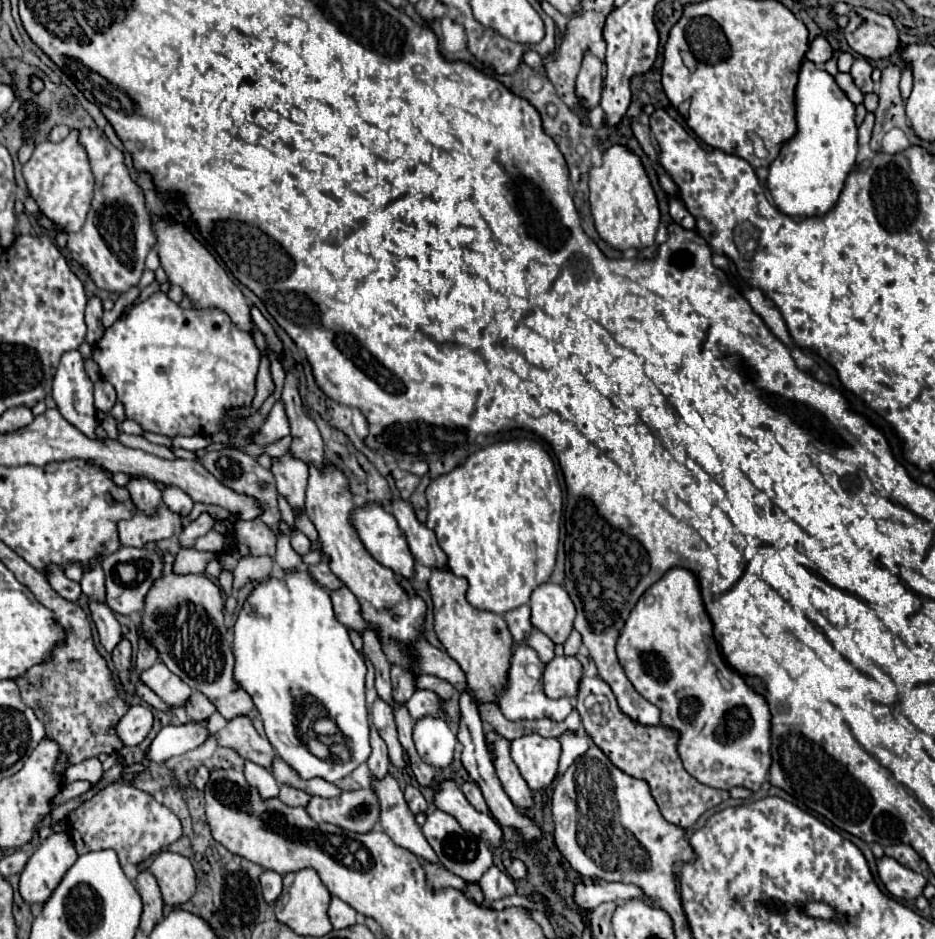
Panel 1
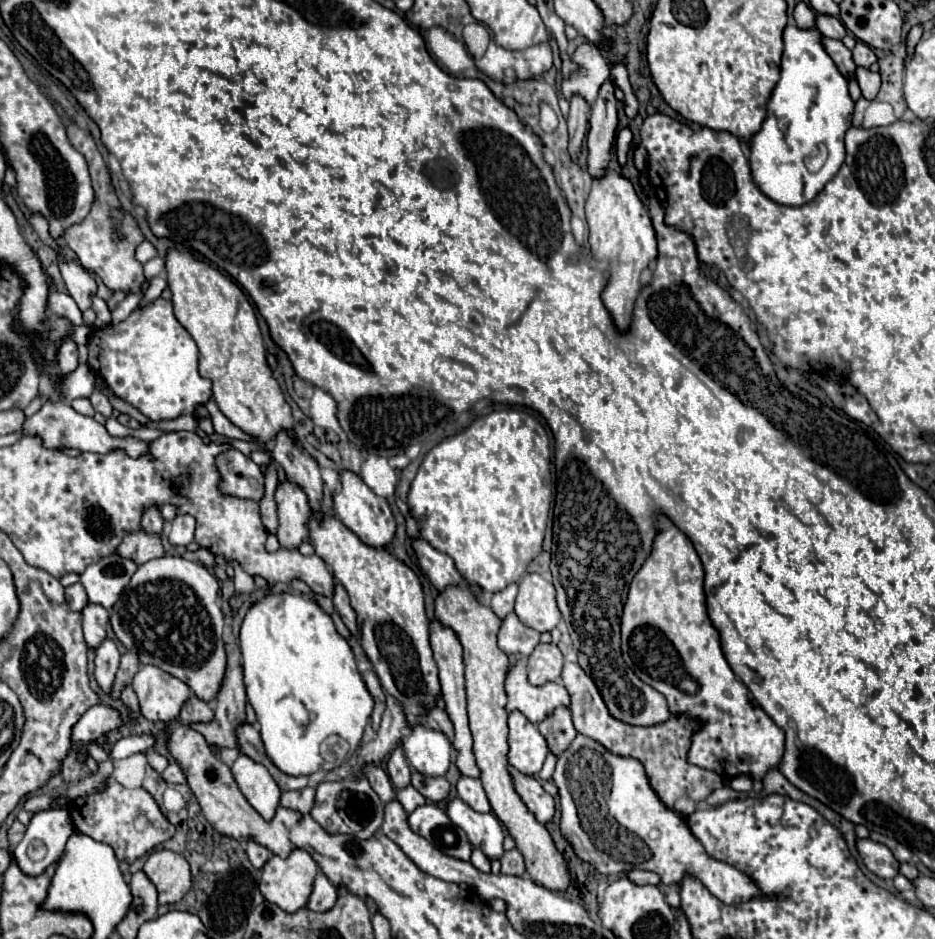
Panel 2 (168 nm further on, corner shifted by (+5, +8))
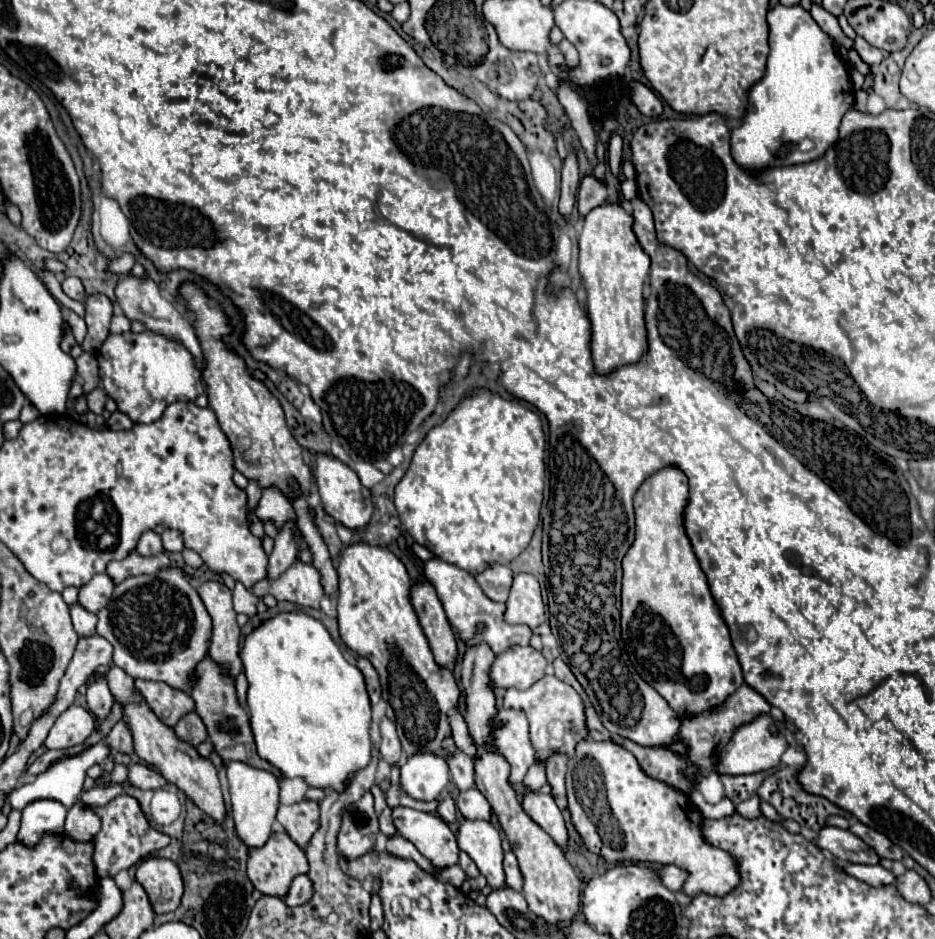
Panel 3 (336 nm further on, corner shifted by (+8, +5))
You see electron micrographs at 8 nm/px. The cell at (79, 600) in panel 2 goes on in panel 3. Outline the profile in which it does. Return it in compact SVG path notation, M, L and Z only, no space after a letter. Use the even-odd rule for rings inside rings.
M79 604L71 606L71 620L73 620L73 628L79 634L79 638L87 638L87 636L93 636L95 634L97 616L91 614L91 612L87 612Z

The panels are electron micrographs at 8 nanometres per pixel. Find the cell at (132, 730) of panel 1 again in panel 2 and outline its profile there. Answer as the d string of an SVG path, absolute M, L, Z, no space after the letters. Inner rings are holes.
M94 705L74 725L72 745L94 741L94 737L100 737L102 733L116 731L122 725L124 725L124 721L122 721L122 715L118 709L106 707L106 705Z

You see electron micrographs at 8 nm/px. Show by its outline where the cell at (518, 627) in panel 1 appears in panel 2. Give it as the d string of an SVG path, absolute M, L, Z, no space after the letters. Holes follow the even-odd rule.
M516 583L508 585L508 587L506 587L504 591L500 591L500 593L494 593L494 597L492 597L492 611L494 611L500 619L514 611L516 593L518 593L518 585L516 585Z

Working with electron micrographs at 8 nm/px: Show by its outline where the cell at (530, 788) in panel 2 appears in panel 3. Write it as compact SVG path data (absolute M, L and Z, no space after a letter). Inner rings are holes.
M527 792L523 798L523 810L533 822L537 822L555 840L557 846L561 846L563 852L567 852L569 836L567 836L561 810L557 808L553 796L545 796L539 792Z

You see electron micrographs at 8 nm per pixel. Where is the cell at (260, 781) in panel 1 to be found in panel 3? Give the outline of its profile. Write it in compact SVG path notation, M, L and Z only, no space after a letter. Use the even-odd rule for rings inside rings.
M237 760L227 764L227 778L229 778L229 794L231 794L231 814L235 820L237 836L249 848L259 848L271 836L271 826L275 822L275 814L279 808L279 782L271 772L253 768Z

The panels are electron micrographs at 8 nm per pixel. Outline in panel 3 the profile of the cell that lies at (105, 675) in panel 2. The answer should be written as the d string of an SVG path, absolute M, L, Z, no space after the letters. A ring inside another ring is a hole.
M101 666L97 668L97 672L101 674L101 678L93 684L87 686L87 706L89 710L95 714L97 718L97 726L101 720L105 720L111 714L111 706L113 706L113 696L107 688L107 682L103 680L103 674L109 670L109 666Z

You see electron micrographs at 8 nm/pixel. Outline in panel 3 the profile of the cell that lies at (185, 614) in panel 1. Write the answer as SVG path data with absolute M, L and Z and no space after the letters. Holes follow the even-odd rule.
M179 568L131 576L117 584L109 604L97 614L97 634L115 648L113 664L131 678L161 680L179 690L191 690L189 674L207 656L211 618L189 578Z

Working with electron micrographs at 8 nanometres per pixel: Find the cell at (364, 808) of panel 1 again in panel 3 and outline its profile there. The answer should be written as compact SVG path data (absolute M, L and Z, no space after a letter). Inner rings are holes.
M365 792L363 798L347 808L337 836L337 852L343 860L355 860L373 850L379 834L377 814L373 810L373 796Z

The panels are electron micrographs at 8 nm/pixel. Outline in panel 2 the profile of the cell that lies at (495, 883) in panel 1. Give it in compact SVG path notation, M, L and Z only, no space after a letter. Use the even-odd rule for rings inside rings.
M474 849L474 851L472 851L472 859L470 859L470 863L472 863L478 871L490 873L490 859L488 859L480 849Z

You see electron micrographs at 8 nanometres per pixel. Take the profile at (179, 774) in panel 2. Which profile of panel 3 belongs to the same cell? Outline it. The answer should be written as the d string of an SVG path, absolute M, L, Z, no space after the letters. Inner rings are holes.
M129 764L127 766L127 782L131 786L143 788L143 790L157 790L167 784L167 780L159 772L155 772L153 768L149 768L145 764Z

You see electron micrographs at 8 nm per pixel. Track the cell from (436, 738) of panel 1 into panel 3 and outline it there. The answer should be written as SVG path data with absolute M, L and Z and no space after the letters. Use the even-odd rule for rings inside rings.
M417 752L401 764L401 788L413 800L431 802L449 784L449 766L431 752Z

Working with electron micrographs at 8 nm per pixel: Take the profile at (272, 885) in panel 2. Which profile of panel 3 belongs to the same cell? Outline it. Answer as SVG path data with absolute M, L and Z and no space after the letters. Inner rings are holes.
M279 830L273 832L271 838L259 846L259 848L251 848L249 850L249 860L247 860L247 876L253 882L253 886L261 892L261 894L269 894L269 896L285 896L289 890L291 880L297 874L307 874L309 872L309 864L307 864L307 856L305 852L287 836L287 832Z

